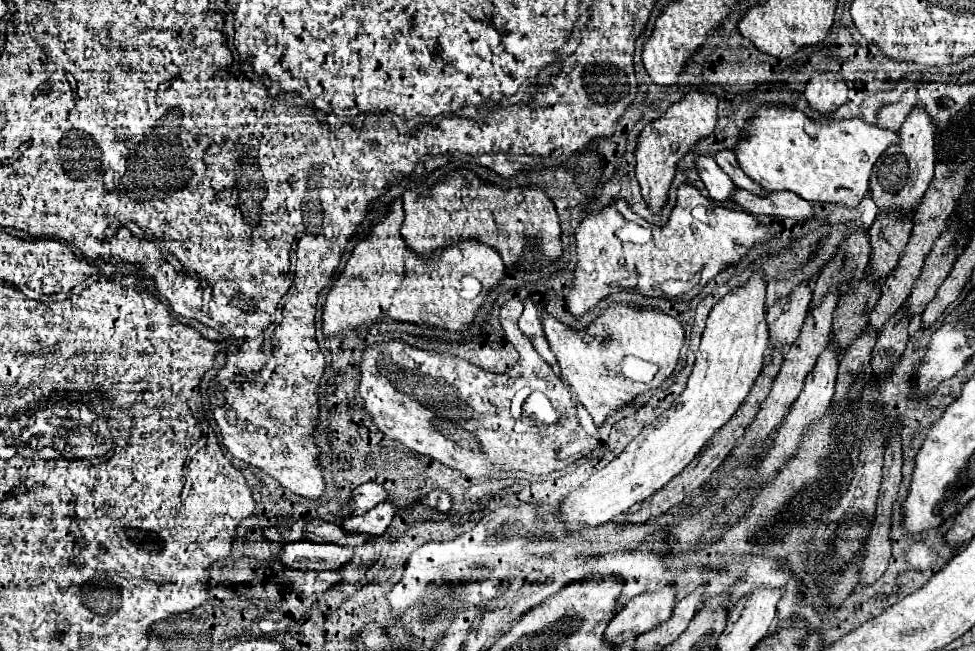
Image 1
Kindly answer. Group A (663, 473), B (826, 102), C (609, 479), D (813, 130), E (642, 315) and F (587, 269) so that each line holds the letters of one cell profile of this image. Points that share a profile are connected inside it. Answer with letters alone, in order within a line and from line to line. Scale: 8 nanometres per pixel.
A C
B
D
E
F

